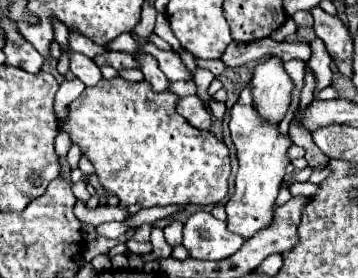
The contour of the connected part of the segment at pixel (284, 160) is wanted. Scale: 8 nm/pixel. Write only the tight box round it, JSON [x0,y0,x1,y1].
[226,84,292,238]

